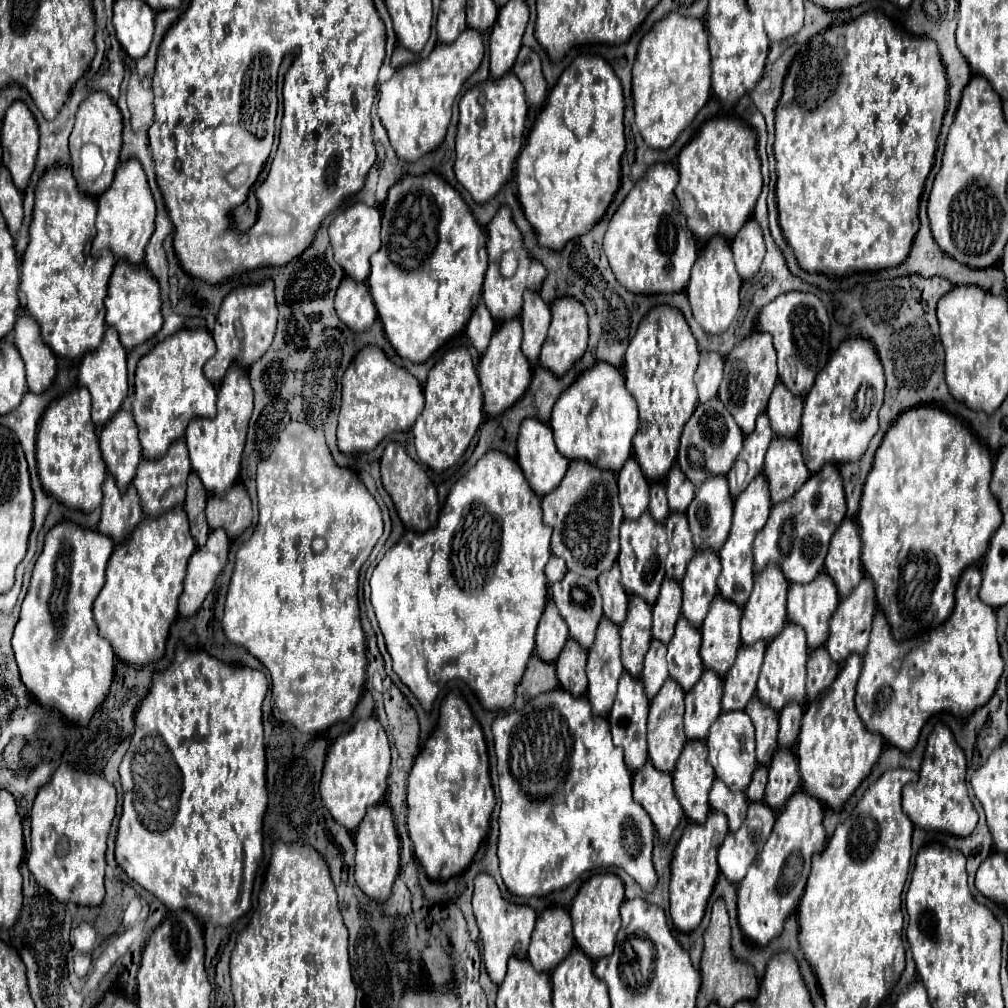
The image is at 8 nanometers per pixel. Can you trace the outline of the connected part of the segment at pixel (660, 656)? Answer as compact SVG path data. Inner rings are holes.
M653 640L651 648L649 648L647 656L645 656L645 668L643 668L643 674L641 674L641 680L643 680L643 686L645 686L645 694L647 694L649 700L657 694L657 690L669 678L665 654L667 654L667 646Z

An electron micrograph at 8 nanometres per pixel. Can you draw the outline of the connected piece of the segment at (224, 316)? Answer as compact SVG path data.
M271 280L259 286L241 286L229 292L217 314L217 322L213 328L213 340L215 340L217 352L213 358L205 362L205 368L203 368L205 376L213 384L219 384L225 378L231 364L237 364L243 370L247 370L269 350L275 336L275 326L277 326L277 302L275 302Z

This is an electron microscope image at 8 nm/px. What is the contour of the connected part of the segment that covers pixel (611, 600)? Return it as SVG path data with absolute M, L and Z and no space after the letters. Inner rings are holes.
M615 564L611 570L603 572L597 578L599 584L599 592L603 596L603 614L617 626L621 626L621 622L627 616L627 602L629 596L621 586L621 574L619 574L619 566Z

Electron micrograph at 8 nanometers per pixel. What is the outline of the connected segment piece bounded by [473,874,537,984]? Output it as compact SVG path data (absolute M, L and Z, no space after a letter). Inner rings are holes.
M479 874L475 878L475 890L473 890L473 912L477 918L477 926L481 932L483 942L483 962L487 968L487 974L491 982L501 984L507 972L507 960L511 956L515 958L527 958L527 948L531 940L531 932L535 928L537 912L531 906L517 906L509 904L501 898L501 892L495 884L495 880L489 874Z

